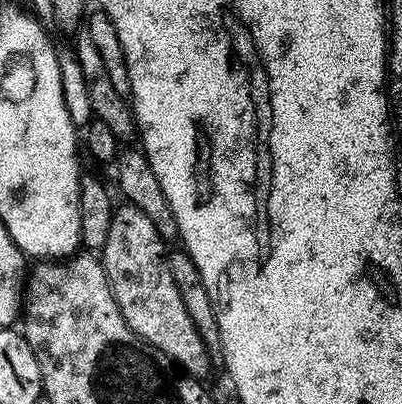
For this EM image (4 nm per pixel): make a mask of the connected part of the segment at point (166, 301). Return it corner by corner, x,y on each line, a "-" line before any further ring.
130,205
116,206
101,258
113,297
125,321
133,333
137,333
149,345
161,349
161,353
169,356
171,362
188,376
210,376
212,357
197,333
197,325
193,325
193,317
185,313
185,304
181,302
181,293
177,293
177,285
173,285
173,273
169,273
166,262
168,253
153,221
149,221
141,209

